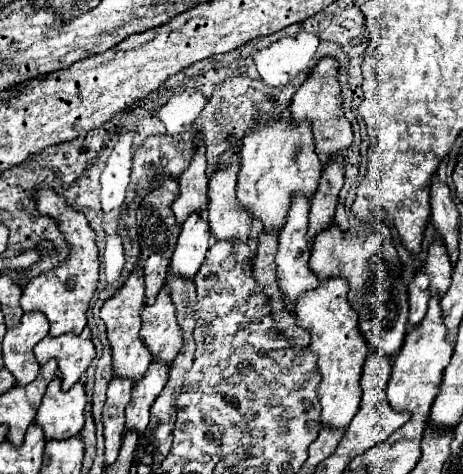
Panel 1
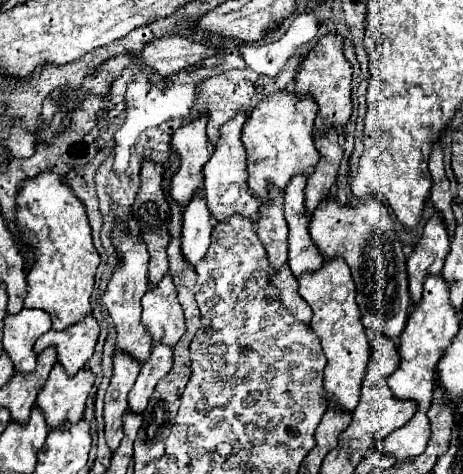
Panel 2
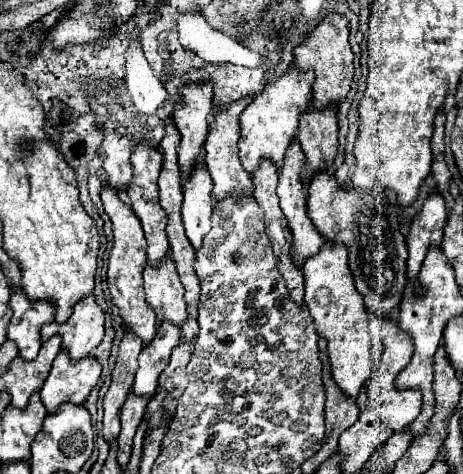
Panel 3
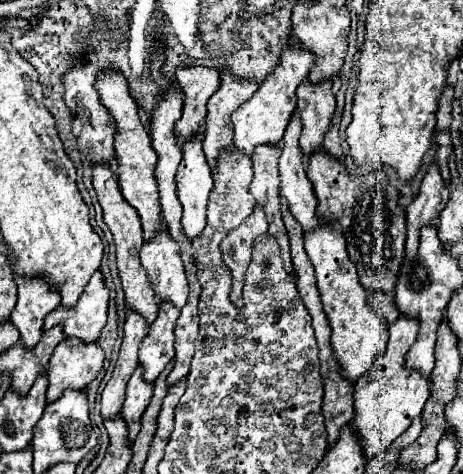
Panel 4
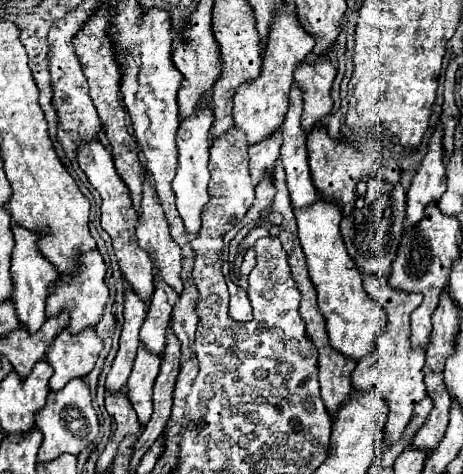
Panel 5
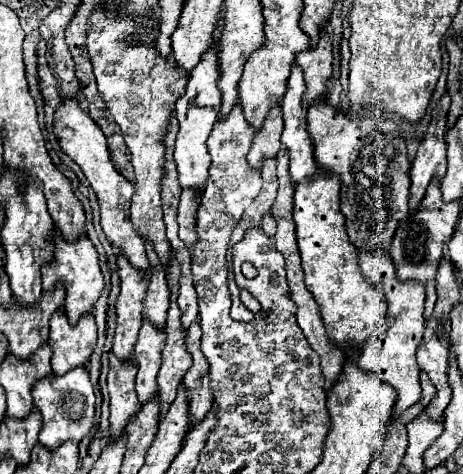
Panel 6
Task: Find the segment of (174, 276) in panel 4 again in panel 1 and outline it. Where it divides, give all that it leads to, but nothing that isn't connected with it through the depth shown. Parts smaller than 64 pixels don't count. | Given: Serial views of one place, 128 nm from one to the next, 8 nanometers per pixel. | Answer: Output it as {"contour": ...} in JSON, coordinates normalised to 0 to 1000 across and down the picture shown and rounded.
{"contour":[[[359,612],[341,620],[328,646],[315,646],[307,654],[302,713],[328,743],[333,759],[341,759],[354,772],[367,772],[384,751],[393,734],[393,709],[380,684],[376,641]]]}

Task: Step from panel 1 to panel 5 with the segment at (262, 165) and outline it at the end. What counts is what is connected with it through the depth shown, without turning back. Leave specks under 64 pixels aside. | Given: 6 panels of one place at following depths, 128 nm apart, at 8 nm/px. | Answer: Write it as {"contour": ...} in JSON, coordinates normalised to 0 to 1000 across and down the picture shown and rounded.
{"contour":[[[613,8],[613,25],[605,25],[605,34],[596,34],[596,51],[587,51],[587,76],[579,76],[562,160],[549,173],[523,177],[505,203],[505,257],[510,270],[531,283],[540,308],[587,287],[609,266],[622,236],[622,198],[635,177],[635,148],[674,110],[674,101],[678,84],[648,59],[639,17],[631,17],[631,8]]]}

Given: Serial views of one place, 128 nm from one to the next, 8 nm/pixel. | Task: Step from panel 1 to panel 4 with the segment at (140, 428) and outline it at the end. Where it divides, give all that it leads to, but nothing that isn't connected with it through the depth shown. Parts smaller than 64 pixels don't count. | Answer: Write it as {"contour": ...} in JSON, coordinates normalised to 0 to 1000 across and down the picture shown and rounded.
{"contour":[[[346,641],[341,671],[320,692],[320,709],[302,726],[302,772],[311,781],[311,802],[333,806],[359,768],[376,755],[376,692],[389,654],[371,641]]]}

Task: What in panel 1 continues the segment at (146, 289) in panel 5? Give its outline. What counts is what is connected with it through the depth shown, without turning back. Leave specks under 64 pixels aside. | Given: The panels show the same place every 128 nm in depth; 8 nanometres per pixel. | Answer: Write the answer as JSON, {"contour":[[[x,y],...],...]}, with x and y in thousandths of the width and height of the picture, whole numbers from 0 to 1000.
{"contour":[[[294,565],[276,591],[268,595],[268,603],[238,629],[225,637],[225,646],[216,650],[216,671],[229,684],[229,709],[242,734],[242,785],[255,797],[276,797],[285,806],[298,806],[324,764],[328,764],[328,747],[320,743],[320,734],[311,730],[311,722],[298,709],[302,696],[302,658],[311,650],[311,591],[302,582],[302,565]]]}

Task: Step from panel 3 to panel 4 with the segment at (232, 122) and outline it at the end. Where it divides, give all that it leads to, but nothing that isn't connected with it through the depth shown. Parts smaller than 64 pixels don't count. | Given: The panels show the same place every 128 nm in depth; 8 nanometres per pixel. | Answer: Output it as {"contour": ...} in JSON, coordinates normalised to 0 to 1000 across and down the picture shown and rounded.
{"contour":[[[492,152],[479,156],[479,177],[449,211],[449,245],[441,274],[441,325],[458,367],[467,367],[471,325],[475,316],[497,312],[501,300],[501,236],[518,228],[544,198],[557,190],[553,177],[518,177],[518,169],[501,169]]]}

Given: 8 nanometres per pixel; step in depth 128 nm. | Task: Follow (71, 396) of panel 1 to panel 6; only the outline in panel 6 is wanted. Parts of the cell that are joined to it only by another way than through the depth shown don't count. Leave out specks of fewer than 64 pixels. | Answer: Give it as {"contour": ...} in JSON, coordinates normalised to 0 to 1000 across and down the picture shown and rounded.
{"contour":[[[121,658],[108,684],[104,730],[112,734],[112,781],[117,793],[138,793],[156,776],[186,772],[207,730],[212,696],[203,667],[177,667],[173,684],[151,688],[138,658]]]}

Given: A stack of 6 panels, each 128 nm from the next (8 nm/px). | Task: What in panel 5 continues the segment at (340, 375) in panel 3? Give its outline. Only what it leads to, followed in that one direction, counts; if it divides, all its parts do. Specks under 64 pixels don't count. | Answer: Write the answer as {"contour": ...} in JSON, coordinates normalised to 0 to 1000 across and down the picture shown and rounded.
{"contour":[[[695,418],[661,439],[635,443],[644,468],[644,502],[665,553],[670,591],[687,616],[687,646],[695,667],[704,671],[704,700],[713,713],[713,730],[734,747],[782,759],[812,734],[812,717],[821,700],[834,692],[838,675],[829,654],[795,624],[782,603],[782,582],[747,532],[739,494],[734,494],[734,443],[717,426],[700,426]]]}

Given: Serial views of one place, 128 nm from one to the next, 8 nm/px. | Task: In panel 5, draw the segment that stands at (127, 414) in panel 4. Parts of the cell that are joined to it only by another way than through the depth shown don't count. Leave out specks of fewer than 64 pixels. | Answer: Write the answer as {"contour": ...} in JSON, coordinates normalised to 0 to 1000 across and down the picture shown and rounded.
{"contour":[[[302,734],[302,743],[294,747],[289,759],[289,776],[285,789],[276,797],[276,844],[298,878],[302,899],[311,899],[320,890],[320,878],[328,873],[328,810],[341,793],[346,781],[346,764],[337,759],[337,751],[320,751],[320,743],[311,743],[311,734]]]}

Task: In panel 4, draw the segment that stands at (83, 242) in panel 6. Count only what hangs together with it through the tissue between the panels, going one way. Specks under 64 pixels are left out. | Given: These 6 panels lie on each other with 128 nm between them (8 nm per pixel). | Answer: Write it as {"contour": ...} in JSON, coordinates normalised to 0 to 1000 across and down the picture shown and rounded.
{"contour":[[[212,570],[177,624],[168,629],[160,650],[121,650],[95,671],[95,700],[104,700],[117,684],[134,684],[138,705],[147,713],[168,713],[181,726],[199,726],[212,717],[220,692],[229,688],[233,667],[233,608],[220,595],[220,574]]]}

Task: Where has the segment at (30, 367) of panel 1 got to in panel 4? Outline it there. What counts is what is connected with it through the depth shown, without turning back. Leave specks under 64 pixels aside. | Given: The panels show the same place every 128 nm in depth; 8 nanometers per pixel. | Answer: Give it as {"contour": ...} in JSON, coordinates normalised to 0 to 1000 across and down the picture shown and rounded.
{"contour":[[[35,582],[39,637],[22,667],[22,679],[43,700],[52,734],[69,738],[91,713],[91,679],[99,662],[130,646],[130,620],[108,612],[91,586]]]}

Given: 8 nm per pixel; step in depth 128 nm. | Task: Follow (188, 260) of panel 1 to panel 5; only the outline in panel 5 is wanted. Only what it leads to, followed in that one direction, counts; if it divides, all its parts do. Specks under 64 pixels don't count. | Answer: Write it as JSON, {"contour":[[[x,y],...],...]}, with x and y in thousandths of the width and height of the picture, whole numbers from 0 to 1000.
{"contour":[[[432,228],[423,245],[410,245],[406,253],[389,257],[384,274],[384,363],[371,384],[371,401],[380,409],[380,435],[397,464],[402,489],[410,502],[419,502],[432,489],[432,451],[436,435],[449,426],[449,384],[454,384],[454,359],[449,359],[449,316],[454,316],[454,266],[458,266],[458,232]]]}

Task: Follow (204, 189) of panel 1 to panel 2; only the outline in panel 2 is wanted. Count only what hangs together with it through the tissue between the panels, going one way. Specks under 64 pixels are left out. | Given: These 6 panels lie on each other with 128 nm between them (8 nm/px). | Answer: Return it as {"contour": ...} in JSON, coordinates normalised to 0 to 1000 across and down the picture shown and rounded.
{"contour":[[[432,245],[428,253],[376,274],[371,287],[371,316],[384,325],[389,350],[367,376],[363,405],[393,439],[436,401],[436,354],[458,329],[445,295],[445,257],[449,253]]]}

